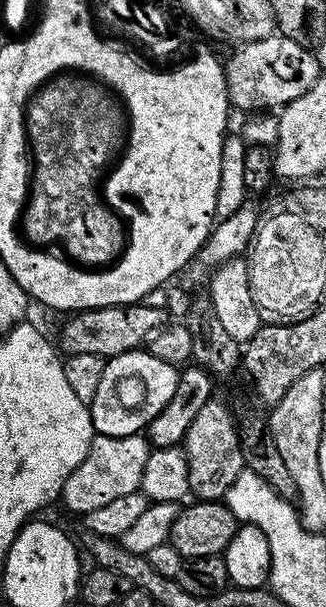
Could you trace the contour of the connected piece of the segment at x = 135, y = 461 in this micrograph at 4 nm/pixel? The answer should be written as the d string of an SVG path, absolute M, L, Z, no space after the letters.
M142 433L130 434L124 438L96 434L85 460L81 460L81 464L73 468L69 480L65 480L61 502L76 516L82 516L93 512L93 508L110 504L114 498L129 496L129 492L139 490L141 476L145 472L145 460L149 460L152 449L151 443Z

